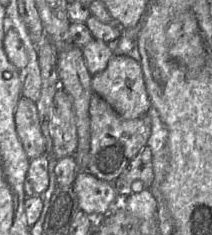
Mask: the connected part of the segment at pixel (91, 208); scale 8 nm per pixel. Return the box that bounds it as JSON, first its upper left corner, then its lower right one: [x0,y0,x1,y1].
[72,170,118,218]

